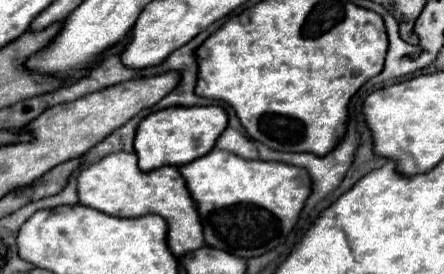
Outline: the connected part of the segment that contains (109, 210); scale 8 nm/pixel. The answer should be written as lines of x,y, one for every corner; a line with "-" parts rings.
112,152
92,166
84,168
78,176
80,204
120,218
136,218
144,214
158,214
168,224
168,248
174,256
184,256
196,248
206,246
202,224
196,212
196,204
186,190
186,182
176,166
158,168
156,172
142,172
134,152

